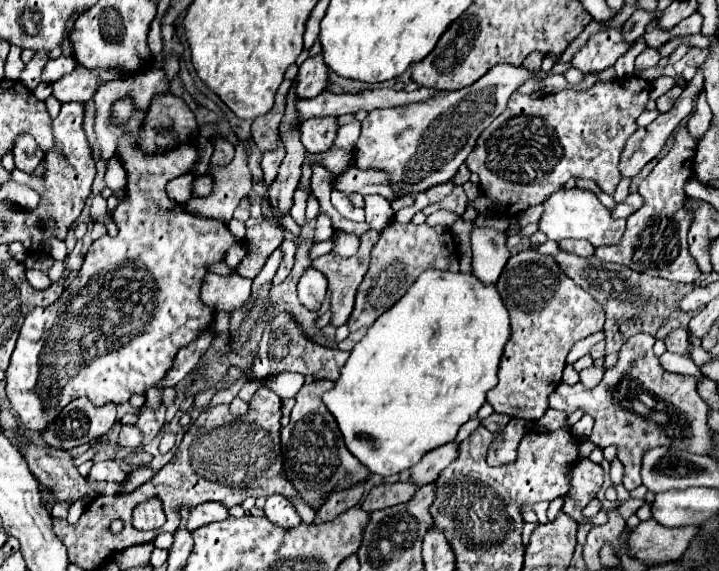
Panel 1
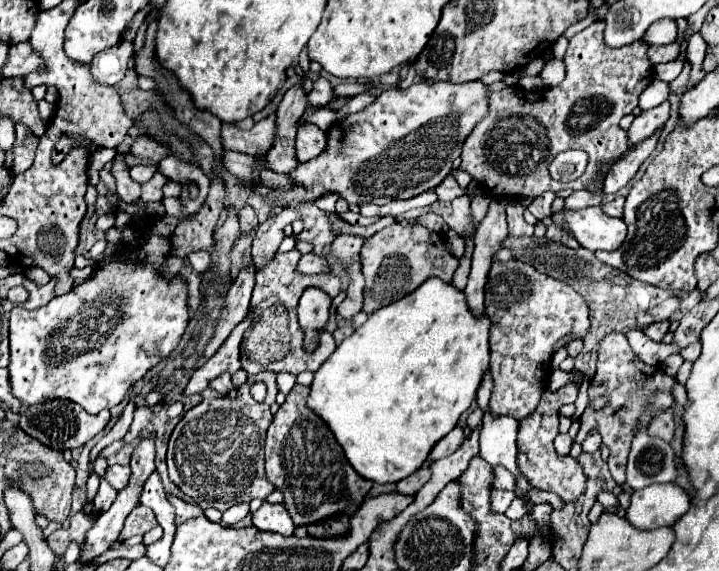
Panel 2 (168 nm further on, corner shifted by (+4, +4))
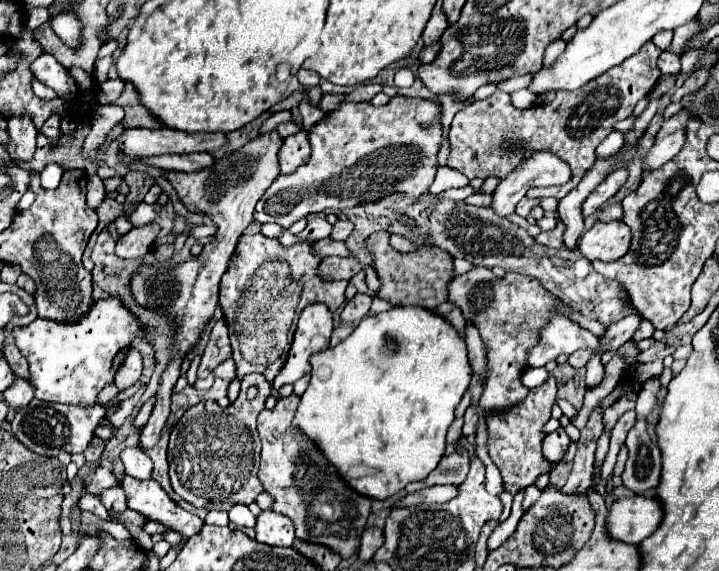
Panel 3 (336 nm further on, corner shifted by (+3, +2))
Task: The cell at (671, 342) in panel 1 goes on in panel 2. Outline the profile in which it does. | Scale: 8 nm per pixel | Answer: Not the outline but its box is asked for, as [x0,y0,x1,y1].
[642,320,670,342]

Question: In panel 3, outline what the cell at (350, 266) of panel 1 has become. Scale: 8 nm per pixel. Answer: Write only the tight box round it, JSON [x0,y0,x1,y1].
[341,294,373,322]

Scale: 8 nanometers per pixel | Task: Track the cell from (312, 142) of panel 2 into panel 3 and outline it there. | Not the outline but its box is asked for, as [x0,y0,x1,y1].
[279,130,311,174]

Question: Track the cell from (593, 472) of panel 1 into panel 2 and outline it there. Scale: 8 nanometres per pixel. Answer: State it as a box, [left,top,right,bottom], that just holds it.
[516,384,586,502]

